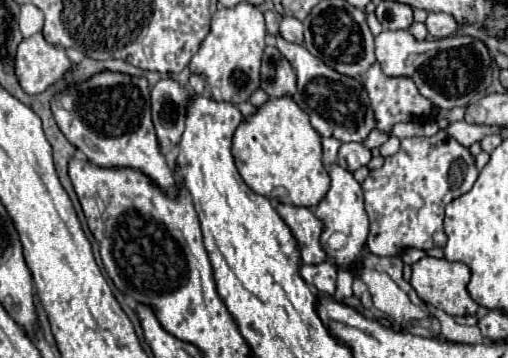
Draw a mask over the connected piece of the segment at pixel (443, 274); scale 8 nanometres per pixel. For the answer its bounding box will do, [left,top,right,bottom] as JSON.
[411,256,477,316]

